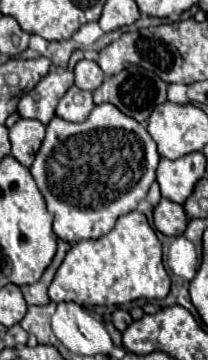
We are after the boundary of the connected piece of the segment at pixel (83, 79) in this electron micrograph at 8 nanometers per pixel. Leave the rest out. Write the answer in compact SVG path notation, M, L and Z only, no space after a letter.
M81 59L75 65L75 85L79 89L87 89L87 91L95 91L101 83L103 83L105 75L101 71L101 67L95 61L87 61Z

